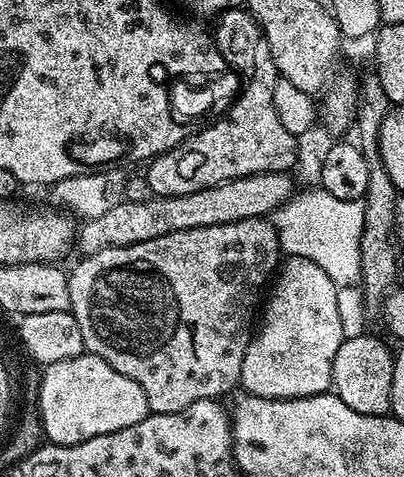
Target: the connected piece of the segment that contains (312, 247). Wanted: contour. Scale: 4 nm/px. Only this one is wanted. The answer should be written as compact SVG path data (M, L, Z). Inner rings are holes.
M321 188L295 192L290 199L273 214L275 231L279 237L279 249L292 258L313 260L317 268L323 269L325 276L335 282L336 287L354 286L361 276L361 234L363 232L363 202L337 200Z

